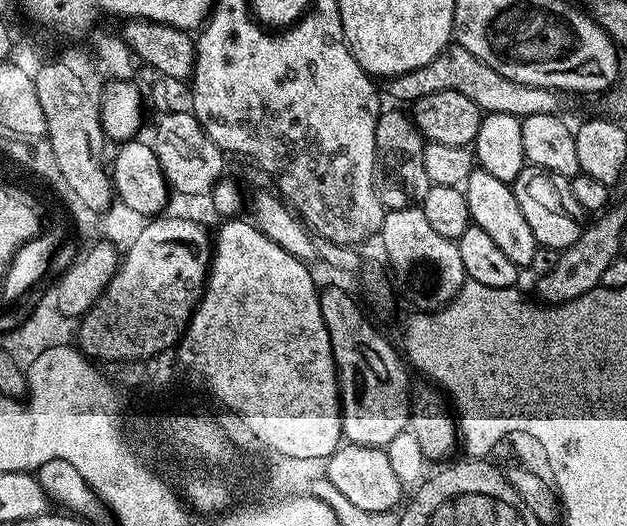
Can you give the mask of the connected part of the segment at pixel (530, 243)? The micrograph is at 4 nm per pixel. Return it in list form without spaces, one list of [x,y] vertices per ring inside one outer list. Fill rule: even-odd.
[[[476,166],[469,174],[463,193],[469,202],[471,223],[481,226],[481,230],[493,238],[493,243],[509,257],[509,262],[521,270],[530,269],[537,245],[529,222],[525,222],[525,214],[521,214],[521,206],[517,206],[514,187],[506,180],[493,178],[489,170]]]

